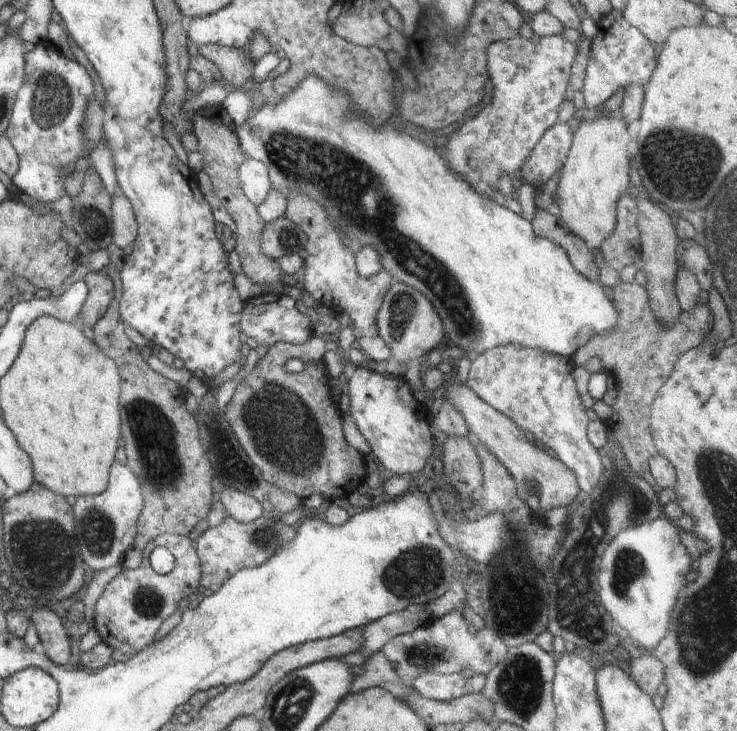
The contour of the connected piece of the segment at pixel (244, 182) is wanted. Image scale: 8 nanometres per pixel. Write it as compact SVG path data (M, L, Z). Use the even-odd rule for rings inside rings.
M248 158L237 171L239 186L243 194L258 207L272 189L265 165L258 160Z

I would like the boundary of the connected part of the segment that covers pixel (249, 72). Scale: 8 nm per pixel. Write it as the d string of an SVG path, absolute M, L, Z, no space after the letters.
M206 44L198 47L198 53L210 60L222 74L223 81L236 88L248 87L252 82L255 63L245 49Z

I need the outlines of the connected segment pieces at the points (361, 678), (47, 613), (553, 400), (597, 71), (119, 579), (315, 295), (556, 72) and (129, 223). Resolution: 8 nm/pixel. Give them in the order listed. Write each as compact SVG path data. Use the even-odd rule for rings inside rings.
M380 651L374 655L368 655L362 672L358 676L353 676L349 693L358 693L373 687L382 688L402 700L406 695L416 691L403 684L401 677L394 672L393 667Z
M34 607L29 610L30 620L32 620L38 635L40 636L40 647L54 664L65 665L70 658L69 636L65 632L61 619L52 611L46 608Z
M511 343L472 356L467 384L483 402L504 414L520 431L550 452L588 494L603 478L604 468L597 449L587 438L590 421L576 391L572 375L575 368L571 356Z
M612 8L596 23L596 28L596 36L586 40L589 50L582 90L590 113L600 112L606 100L619 96L627 87L647 86L656 67L652 44L628 23L622 11Z
M158 536L148 542L143 549L143 560L139 568L120 572L107 586L94 606L94 627L101 639L112 650L117 650L130 658L147 648L161 628L162 623L178 607L182 599L190 597L200 586L201 563L195 550L195 544L187 536ZM156 547L168 549L176 566L168 574L157 574L151 566L149 557Z
M290 195L287 198L287 208L285 218L298 224L300 229L306 234L307 244L304 247L305 252L305 287L306 291L315 301L315 306L324 306L333 308L335 311L341 311L352 319L352 327L356 347L365 354L368 358L378 362L387 362L391 358L388 346L379 338L377 332L377 313L382 305L384 294L391 286L392 276L385 270L379 271L377 274L369 278L363 278L358 275L355 264L356 249L348 245L336 232L335 225L328 222L327 217L321 210L319 205L316 205L311 199L303 195Z
M520 35L500 39L486 50L489 78L494 90L492 101L484 106L474 118L469 119L455 134L450 135L446 162L460 177L463 177L476 191L488 196L492 188L498 190L499 175L504 172L518 182L521 166L530 157L530 152L540 141L544 132L558 122L557 111L565 100L565 93L571 74L571 65L578 54L580 45L570 43L561 36L538 37L527 40Z
M122 194L112 198L111 216L113 225L111 242L120 249L133 246L137 236L137 223L127 199Z

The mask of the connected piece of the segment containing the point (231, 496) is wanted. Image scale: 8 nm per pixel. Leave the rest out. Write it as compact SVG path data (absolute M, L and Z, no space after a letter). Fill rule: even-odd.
M230 488L221 489L220 491L220 501L226 511L226 515L236 520L236 522L252 522L265 514L261 503L244 494L244 492Z

